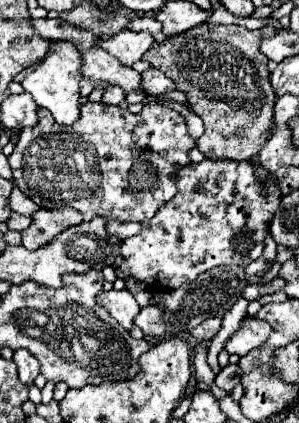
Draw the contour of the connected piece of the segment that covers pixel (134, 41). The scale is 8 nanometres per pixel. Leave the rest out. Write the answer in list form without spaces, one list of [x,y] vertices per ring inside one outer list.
[[[122,30],[120,34],[108,38],[108,40],[96,40],[98,48],[104,48],[108,54],[120,60],[124,66],[132,66],[136,60],[144,56],[144,52],[152,46],[154,38],[148,32],[130,32]]]

